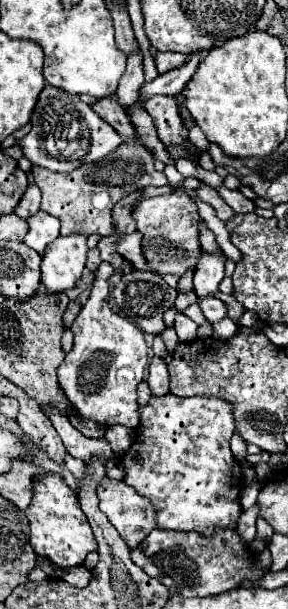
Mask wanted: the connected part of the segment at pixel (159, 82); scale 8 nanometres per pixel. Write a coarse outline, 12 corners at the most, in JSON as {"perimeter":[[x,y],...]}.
{"perimeter":[[195,51],[187,61],[139,91],[143,103],[151,95],[175,95],[183,91],[195,73],[201,53]]}

